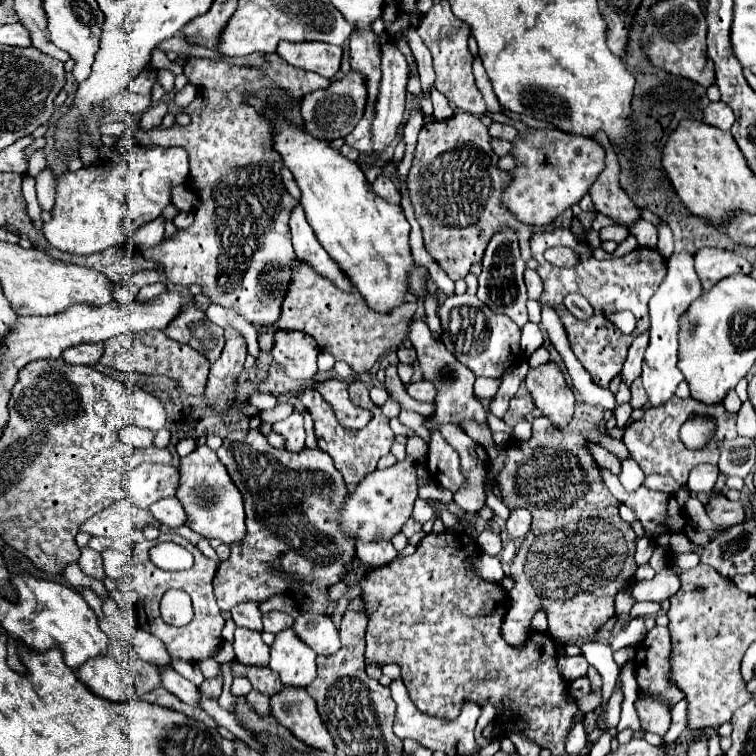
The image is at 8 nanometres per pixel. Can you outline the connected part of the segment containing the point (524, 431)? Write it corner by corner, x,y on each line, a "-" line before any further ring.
522,421
513,428
513,435
518,441
526,441
531,438
532,425
528,421

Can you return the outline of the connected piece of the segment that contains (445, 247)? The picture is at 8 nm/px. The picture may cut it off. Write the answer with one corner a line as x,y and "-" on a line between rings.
457,112
453,118
447,118
447,120
427,122
421,128
419,138
417,138
415,156
413,156
413,162
411,162
411,170
407,174
407,188
409,188
411,204
413,204
413,210
415,210
415,218
421,224
421,230
423,230
425,248
433,256
433,260
445,270
445,274
451,280
465,278
471,264
477,258
483,256
489,238
505,226
517,230
523,260
531,258
529,238
535,232
535,228
529,228
527,224
521,224
507,208
501,208
499,200
501,200
505,188
509,186
509,180
513,180
513,176
511,176
509,170
501,170
497,166
499,156
493,152
491,140
493,138
489,136
481,118
473,116
473,114
467,114
467,112

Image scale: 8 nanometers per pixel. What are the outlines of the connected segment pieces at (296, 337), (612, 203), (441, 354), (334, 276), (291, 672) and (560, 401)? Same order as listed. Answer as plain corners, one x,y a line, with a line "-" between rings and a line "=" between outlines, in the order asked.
275,332
273,358
285,370
285,374
299,382
313,382
317,376
317,342
303,332
=
603,142
603,146
607,150
607,166
589,188
589,196
593,198
593,204
599,212
623,226
629,226
639,218
639,208
619,186
619,164
611,142
=
423,320
413,322
411,326
411,344
417,350
417,360
423,372
423,380
429,380
435,388
437,388
437,396
435,396
435,412
429,416
429,422
433,424
459,424
463,420
475,420
481,426
487,426
487,412
481,406
479,400
475,400
473,394
473,382
475,376
473,372
469,372
469,368
465,368
465,364
461,364
439,338
433,338
433,332
429,330
429,326
=
301,206
293,208
291,220
289,220
289,228
291,228
293,248
295,248
297,258
307,262
309,266
313,266
317,274
333,280
341,290
349,292
351,290
349,282
345,280
343,272
337,268
337,262
333,262
333,258
325,252
325,248
315,238
315,232
309,226
309,222
305,220
305,214
303,214
=
285,628
275,634
269,668
279,672
283,684
305,688
317,676
315,658
317,654
297,634
293,634
293,628
=
549,360
537,368
529,368
525,386
539,412
555,426
565,426
571,420
575,394
555,362

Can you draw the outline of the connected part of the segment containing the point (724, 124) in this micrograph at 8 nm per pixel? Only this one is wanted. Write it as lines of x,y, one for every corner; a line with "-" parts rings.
709,102
709,108
705,108
705,124
717,126
721,130
729,130
735,122
733,110
727,108
727,104
719,102

